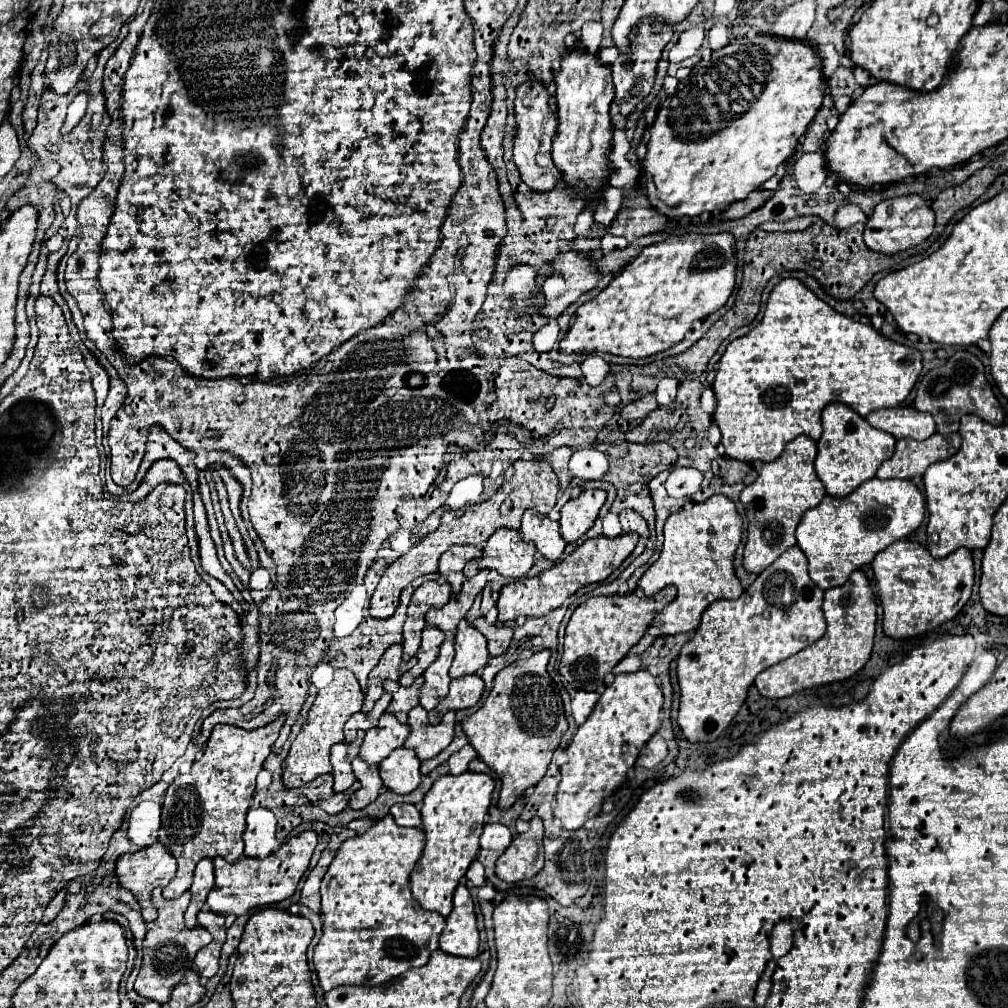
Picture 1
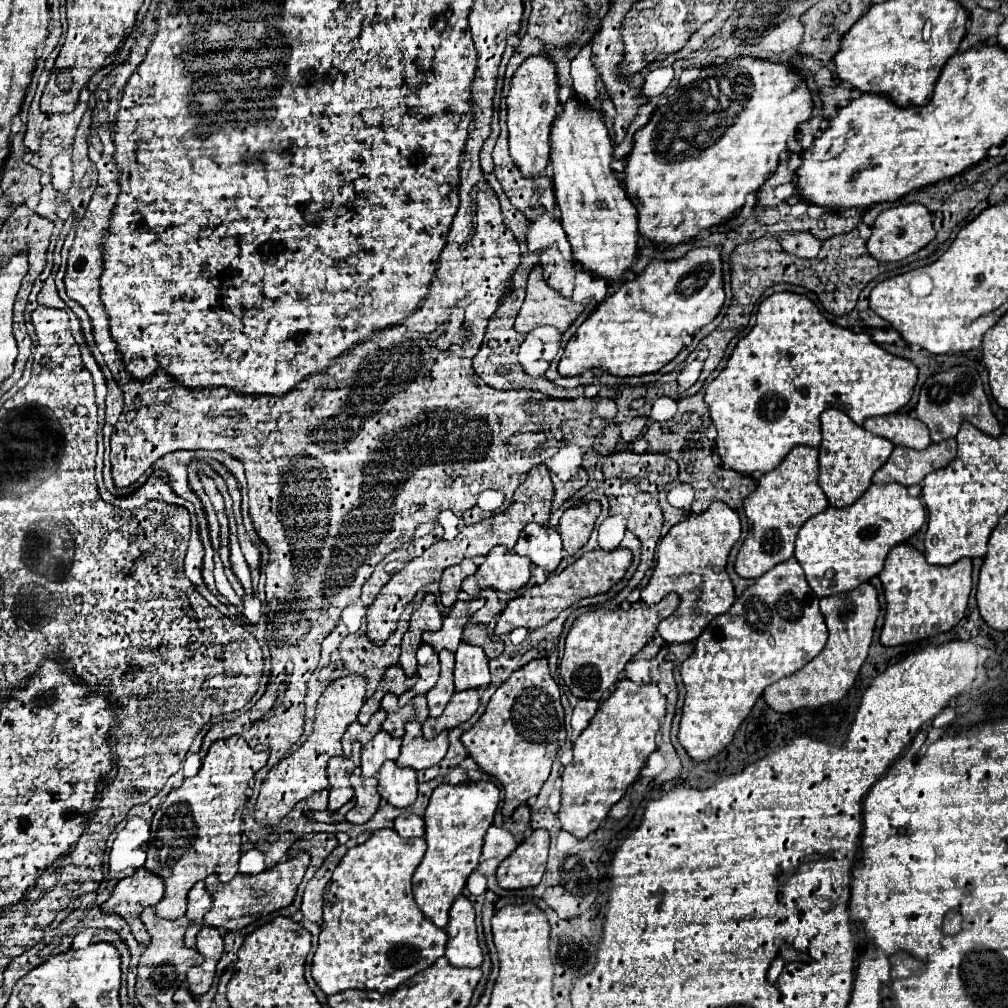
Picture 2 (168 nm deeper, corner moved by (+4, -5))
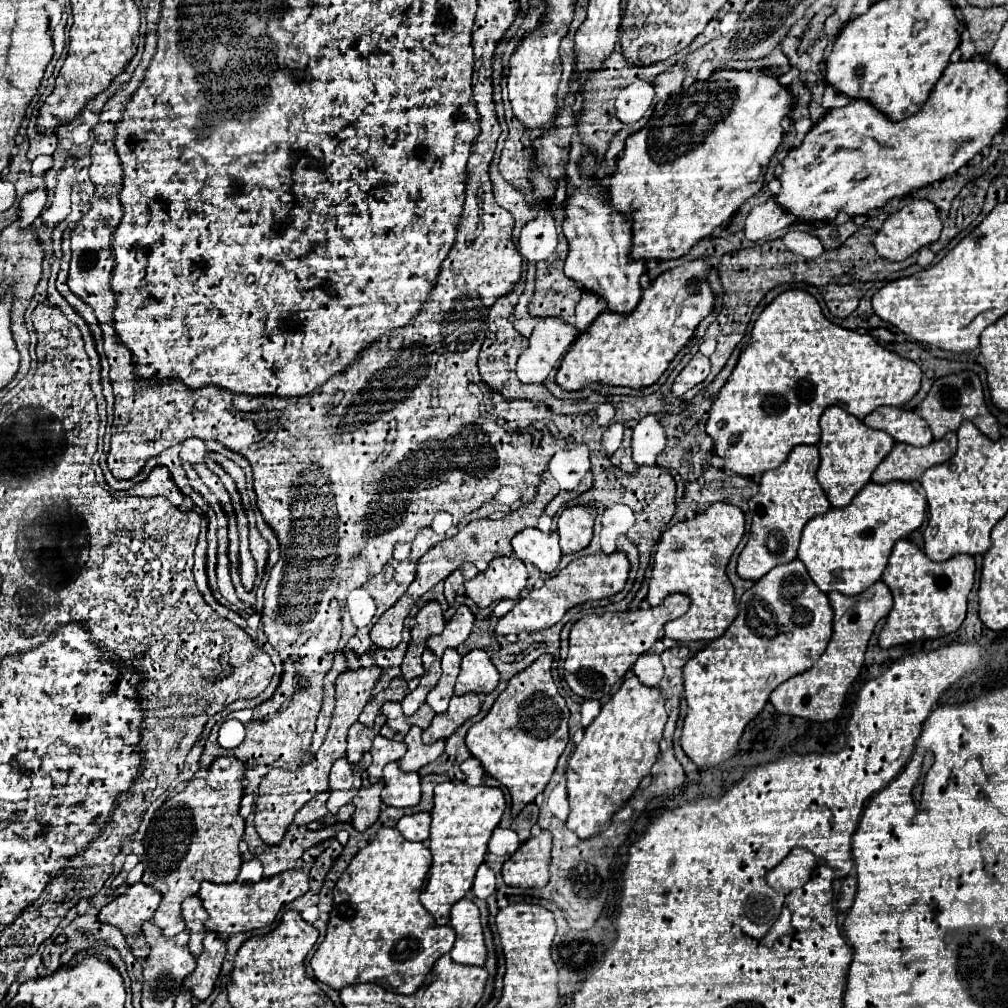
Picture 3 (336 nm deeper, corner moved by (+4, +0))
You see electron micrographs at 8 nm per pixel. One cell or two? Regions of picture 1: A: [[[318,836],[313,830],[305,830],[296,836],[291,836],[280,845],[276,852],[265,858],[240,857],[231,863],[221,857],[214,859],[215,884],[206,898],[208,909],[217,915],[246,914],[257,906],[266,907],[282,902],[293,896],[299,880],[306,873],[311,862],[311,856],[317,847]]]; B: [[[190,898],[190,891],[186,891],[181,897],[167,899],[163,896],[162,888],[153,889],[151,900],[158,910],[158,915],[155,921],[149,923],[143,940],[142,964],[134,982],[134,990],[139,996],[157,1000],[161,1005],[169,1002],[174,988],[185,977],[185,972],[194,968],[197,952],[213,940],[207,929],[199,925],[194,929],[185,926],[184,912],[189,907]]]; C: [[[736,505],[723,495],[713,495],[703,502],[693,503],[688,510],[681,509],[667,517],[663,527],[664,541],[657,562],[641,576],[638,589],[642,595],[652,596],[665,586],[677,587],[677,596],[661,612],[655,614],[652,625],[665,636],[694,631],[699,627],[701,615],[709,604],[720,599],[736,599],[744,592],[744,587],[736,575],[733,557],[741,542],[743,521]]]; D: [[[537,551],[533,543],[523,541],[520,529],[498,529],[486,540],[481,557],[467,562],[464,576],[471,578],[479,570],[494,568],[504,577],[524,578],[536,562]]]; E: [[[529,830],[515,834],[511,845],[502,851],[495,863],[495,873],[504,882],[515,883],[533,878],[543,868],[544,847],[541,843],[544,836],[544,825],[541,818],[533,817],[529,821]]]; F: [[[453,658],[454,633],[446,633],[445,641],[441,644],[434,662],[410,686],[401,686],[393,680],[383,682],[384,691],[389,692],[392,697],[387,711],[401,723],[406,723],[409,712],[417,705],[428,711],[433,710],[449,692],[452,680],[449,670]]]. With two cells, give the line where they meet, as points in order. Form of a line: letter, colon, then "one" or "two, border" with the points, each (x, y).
A: one
B: one
C: one
D: one
E: one
F: two, border (422, 676), (423, 680), (417, 693), (419, 704)

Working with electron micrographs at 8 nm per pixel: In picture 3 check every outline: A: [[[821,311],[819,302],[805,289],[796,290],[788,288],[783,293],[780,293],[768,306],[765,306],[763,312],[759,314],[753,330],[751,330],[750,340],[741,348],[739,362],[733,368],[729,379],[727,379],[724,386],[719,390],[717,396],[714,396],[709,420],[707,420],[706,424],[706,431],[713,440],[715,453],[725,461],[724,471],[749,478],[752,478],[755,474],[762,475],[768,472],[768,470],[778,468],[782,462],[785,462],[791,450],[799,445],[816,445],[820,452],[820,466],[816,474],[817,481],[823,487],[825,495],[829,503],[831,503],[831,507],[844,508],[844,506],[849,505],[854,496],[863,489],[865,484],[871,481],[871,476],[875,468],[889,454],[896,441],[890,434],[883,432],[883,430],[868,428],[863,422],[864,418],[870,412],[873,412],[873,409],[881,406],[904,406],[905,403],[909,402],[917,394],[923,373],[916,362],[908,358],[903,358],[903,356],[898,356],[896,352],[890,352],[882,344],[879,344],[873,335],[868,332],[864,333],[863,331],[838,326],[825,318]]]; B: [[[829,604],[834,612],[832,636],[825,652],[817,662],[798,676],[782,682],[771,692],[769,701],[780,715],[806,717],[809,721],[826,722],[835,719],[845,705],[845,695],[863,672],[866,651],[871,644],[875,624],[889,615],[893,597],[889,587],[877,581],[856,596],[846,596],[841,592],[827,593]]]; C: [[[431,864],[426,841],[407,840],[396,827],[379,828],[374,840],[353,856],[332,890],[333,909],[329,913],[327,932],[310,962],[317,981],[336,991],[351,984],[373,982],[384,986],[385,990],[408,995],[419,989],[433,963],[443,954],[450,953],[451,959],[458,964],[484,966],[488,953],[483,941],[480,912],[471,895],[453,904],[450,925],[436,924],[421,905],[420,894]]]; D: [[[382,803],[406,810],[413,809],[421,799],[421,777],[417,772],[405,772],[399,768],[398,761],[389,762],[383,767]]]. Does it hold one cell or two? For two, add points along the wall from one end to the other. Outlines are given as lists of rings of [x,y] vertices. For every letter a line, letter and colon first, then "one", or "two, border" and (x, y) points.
A: two, border (862, 421), (839, 405), (829, 405), (819, 417), (820, 438), (816, 445)
B: one
C: two, border (450, 925), (455, 934), (450, 952)
D: one

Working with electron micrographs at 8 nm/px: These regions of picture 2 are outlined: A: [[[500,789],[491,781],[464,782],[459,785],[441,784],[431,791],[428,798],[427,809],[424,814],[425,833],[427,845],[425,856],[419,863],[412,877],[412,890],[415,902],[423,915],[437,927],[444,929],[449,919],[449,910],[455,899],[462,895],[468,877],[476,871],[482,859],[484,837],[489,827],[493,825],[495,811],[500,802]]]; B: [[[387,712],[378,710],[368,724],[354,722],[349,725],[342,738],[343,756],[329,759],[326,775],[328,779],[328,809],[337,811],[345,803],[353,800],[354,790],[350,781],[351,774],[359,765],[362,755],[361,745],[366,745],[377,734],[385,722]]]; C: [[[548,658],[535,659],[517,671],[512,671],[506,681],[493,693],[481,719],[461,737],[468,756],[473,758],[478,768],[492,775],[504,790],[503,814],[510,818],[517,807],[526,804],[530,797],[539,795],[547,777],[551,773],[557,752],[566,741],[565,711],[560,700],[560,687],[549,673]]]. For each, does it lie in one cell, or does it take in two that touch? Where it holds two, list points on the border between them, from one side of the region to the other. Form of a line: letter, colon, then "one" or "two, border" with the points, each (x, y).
A: one
B: two, border (361, 744), (356, 741), (351, 746), (351, 754), (348, 757), (343, 756)
C: one

